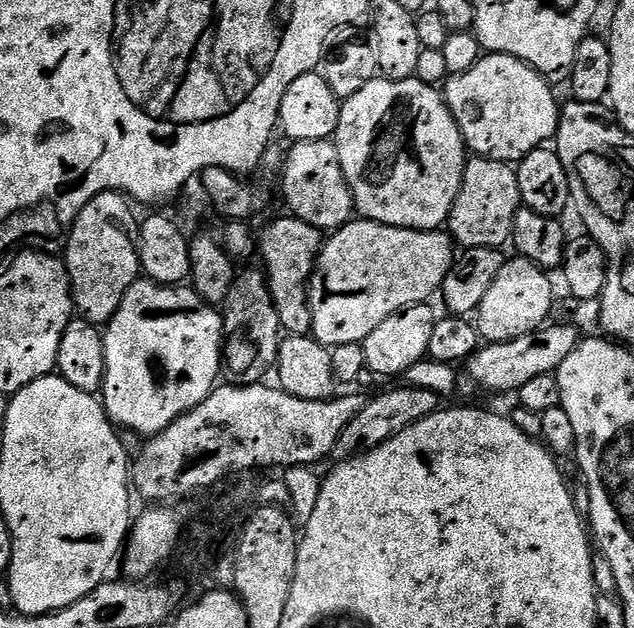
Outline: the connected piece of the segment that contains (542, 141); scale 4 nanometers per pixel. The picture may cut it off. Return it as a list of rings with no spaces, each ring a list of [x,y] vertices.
[[[498,52],[482,55],[471,70],[458,76],[449,76],[443,84],[445,105],[455,118],[465,147],[474,157],[487,160],[519,162],[527,154],[548,145],[556,137],[559,119],[559,103],[553,97],[550,81],[540,72],[527,66],[519,58],[504,56]]]

